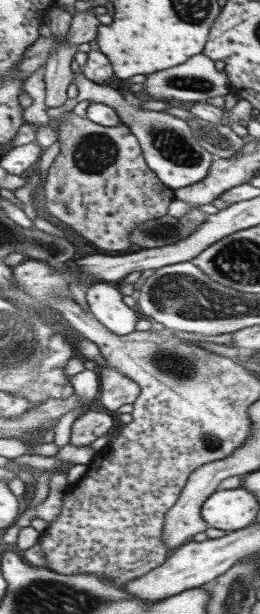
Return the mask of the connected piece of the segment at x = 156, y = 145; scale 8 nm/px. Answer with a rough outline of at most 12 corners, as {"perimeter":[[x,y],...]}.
{"perimeter":[[94,83],[167,188],[200,183],[215,158],[188,122]]}

